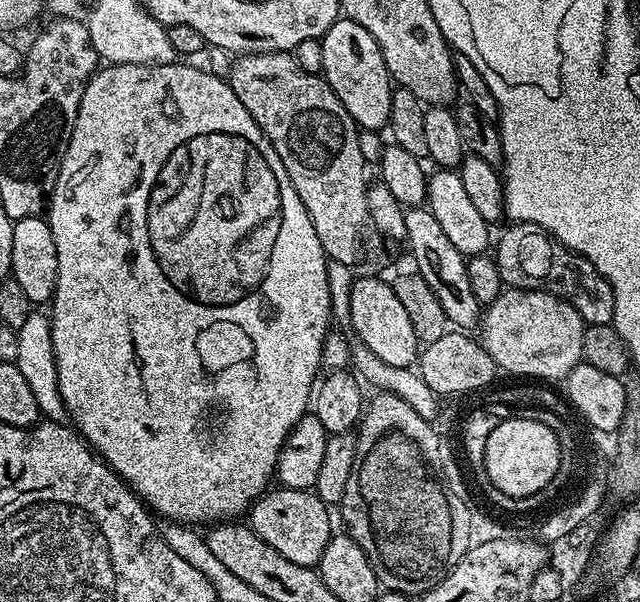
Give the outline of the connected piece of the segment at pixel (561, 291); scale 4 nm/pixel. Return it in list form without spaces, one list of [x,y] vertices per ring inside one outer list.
[[[516,221],[508,226],[512,227],[505,229],[496,251],[494,247],[498,273],[502,277],[505,288],[520,287],[524,291],[549,291],[559,299],[566,299],[570,305],[574,305],[574,309],[578,309],[578,313],[584,318],[585,324],[606,325],[611,323],[614,317],[614,293],[610,289],[606,277],[602,277],[602,273],[598,273],[598,269],[594,269],[594,265],[585,255],[568,250],[557,239],[553,239],[543,227],[533,223]]]

